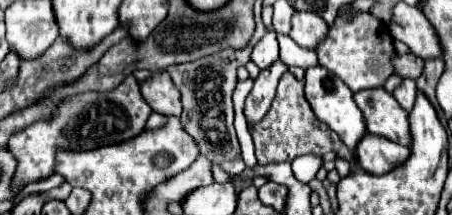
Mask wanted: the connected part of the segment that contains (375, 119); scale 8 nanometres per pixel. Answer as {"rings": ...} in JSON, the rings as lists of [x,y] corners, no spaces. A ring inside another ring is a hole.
{"rings":[[[363,89],[355,93],[355,103],[361,107],[367,131],[385,139],[391,139],[399,145],[411,143],[409,131],[409,111],[405,111],[391,93],[385,89]]]}

